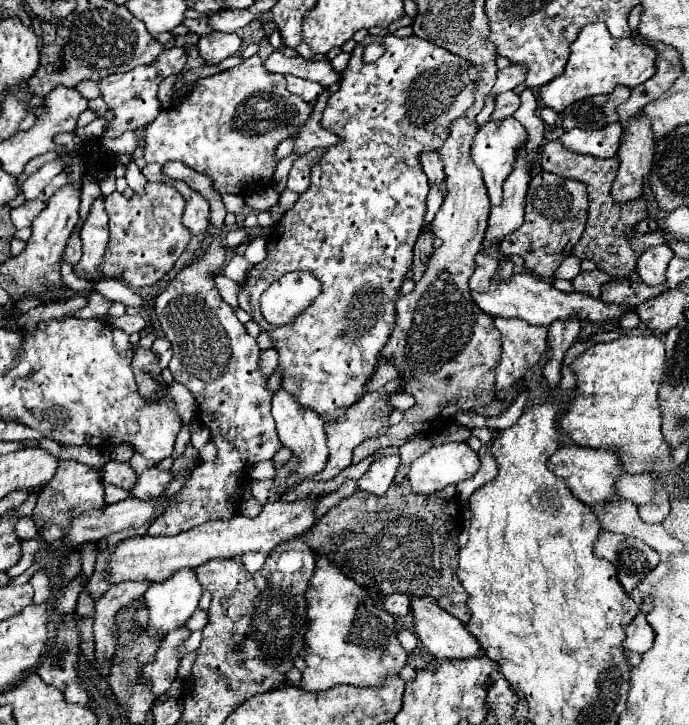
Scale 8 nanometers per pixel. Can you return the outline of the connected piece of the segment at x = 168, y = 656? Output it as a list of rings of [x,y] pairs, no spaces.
[[[184,627],[178,629],[178,631],[172,631],[170,635],[166,635],[166,639],[162,639],[154,659],[142,667],[142,677],[146,679],[146,683],[150,683],[150,687],[154,687],[156,697],[166,693],[170,689],[170,685],[174,683],[176,669],[180,665],[180,661],[176,657],[176,647],[188,635],[190,635],[190,631],[184,629]]]

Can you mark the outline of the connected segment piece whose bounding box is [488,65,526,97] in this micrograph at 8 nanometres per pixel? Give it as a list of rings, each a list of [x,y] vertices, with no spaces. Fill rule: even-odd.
[[[510,65],[502,71],[498,71],[498,79],[496,79],[496,85],[490,89],[488,95],[500,95],[502,91],[510,91],[514,89],[516,85],[524,83],[524,77],[526,77],[526,69],[522,65]]]

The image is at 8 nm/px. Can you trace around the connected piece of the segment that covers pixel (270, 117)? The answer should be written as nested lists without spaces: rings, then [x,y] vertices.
[[[258,55],[242,61],[240,65],[220,71],[212,77],[198,79],[196,89],[186,97],[180,107],[162,109],[158,117],[146,127],[146,141],[144,141],[144,159],[148,163],[166,163],[166,161],[182,161],[194,171],[208,175],[212,185],[218,193],[236,193],[242,195],[248,189],[266,185],[272,181],[276,163],[274,163],[274,149],[276,145],[288,137],[296,135],[298,127],[308,119],[312,107],[292,95],[286,89],[286,79],[276,73],[268,73],[262,67]]]

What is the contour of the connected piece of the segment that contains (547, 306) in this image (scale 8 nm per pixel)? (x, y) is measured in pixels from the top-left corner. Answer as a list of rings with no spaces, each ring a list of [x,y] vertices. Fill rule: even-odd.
[[[514,273],[508,281],[500,279],[496,283],[490,285],[488,291],[478,293],[478,291],[470,291],[474,303],[492,317],[514,317],[514,319],[522,319],[530,325],[550,325],[556,319],[568,319],[570,315],[578,315],[580,319],[588,319],[588,321],[606,321],[606,319],[618,319],[628,307],[618,307],[618,305],[606,305],[600,303],[600,299],[594,299],[590,295],[582,295],[582,293],[562,293],[558,289],[554,289],[554,285],[550,281],[538,279],[530,273]]]

